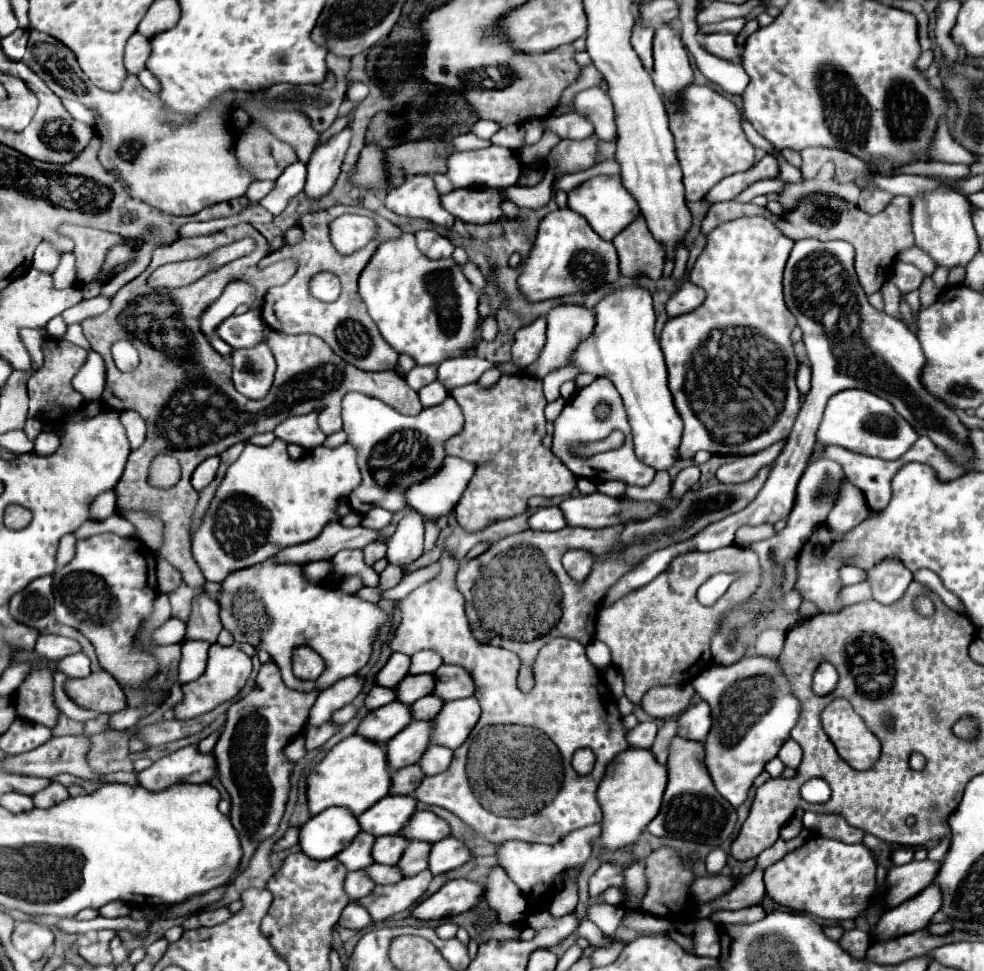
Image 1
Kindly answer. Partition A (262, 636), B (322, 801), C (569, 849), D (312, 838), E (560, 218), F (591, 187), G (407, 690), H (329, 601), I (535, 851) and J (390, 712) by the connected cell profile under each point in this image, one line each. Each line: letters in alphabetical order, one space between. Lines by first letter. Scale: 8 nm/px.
A H
B
C I
D
E
F
G
J

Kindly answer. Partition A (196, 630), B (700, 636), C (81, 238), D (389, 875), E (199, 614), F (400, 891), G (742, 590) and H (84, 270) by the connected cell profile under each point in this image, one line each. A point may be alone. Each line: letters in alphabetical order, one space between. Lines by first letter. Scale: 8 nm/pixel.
A E
B G
C H
D
F

